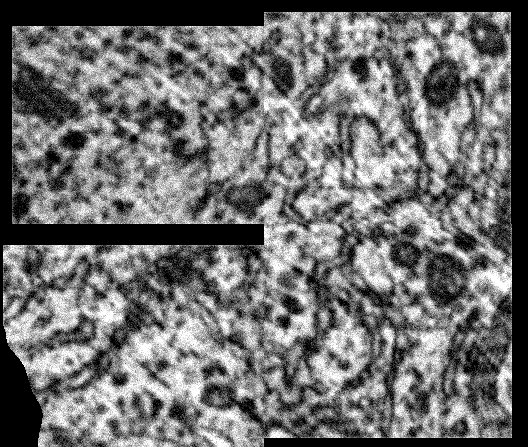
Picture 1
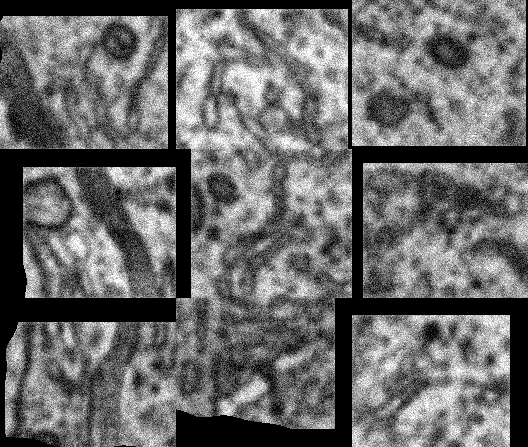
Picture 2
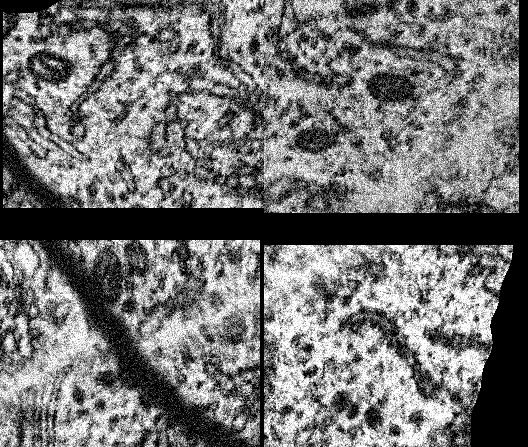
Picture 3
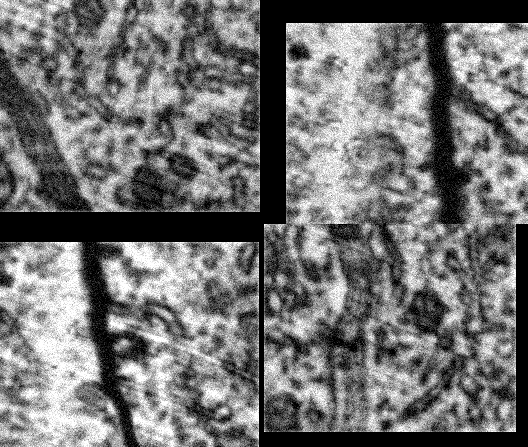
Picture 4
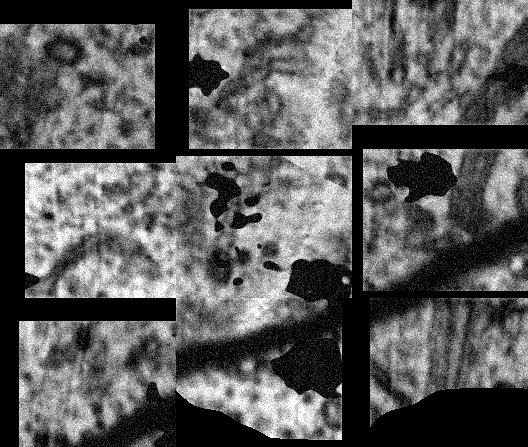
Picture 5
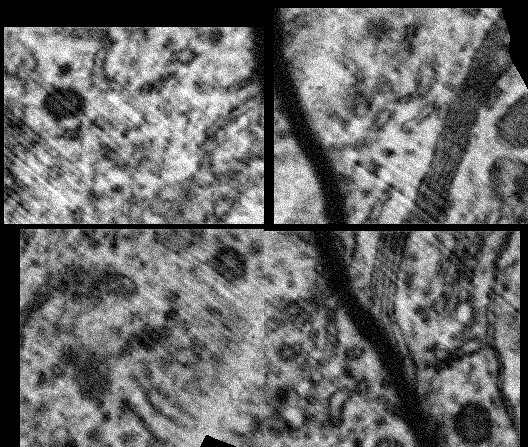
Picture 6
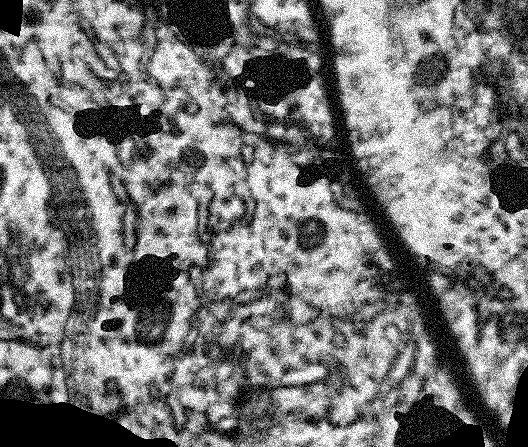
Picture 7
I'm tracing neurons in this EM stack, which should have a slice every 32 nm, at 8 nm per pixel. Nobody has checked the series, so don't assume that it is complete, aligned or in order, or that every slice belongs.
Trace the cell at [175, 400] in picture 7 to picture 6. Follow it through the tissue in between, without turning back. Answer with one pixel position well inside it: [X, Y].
[338, 399]

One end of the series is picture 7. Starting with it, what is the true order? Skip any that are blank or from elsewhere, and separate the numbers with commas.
7, 6, 5, 4, 3, 2, 1

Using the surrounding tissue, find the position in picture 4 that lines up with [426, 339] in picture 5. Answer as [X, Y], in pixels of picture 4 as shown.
[369, 374]

